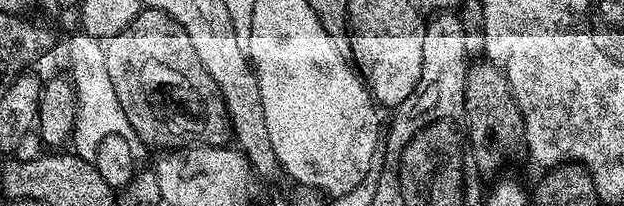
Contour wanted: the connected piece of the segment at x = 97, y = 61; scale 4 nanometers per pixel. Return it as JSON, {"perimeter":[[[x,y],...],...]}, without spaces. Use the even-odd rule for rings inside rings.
{"perimeter":[[[77,32],[68,42],[68,60],[70,62],[70,81],[73,85],[76,110],[72,145],[78,152],[93,152],[98,148],[106,132],[125,135],[131,131],[132,125],[120,100],[113,89],[108,75],[108,64],[105,45],[97,38],[83,32]]]}

